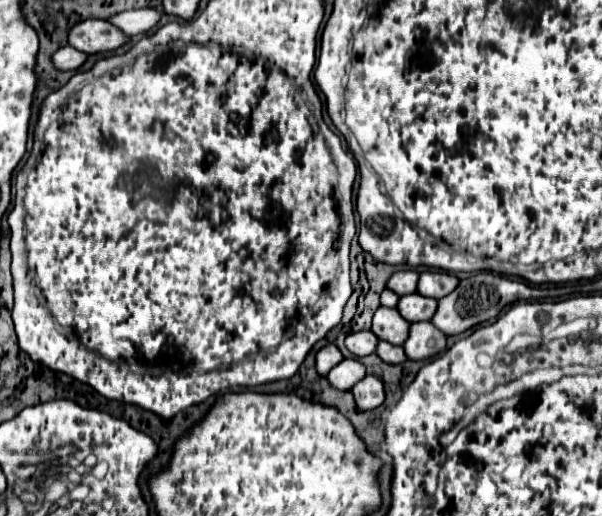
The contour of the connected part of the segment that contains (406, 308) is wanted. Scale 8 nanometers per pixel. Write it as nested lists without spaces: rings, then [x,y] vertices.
[[[412,293],[412,295],[400,297],[400,303],[396,309],[408,323],[418,323],[418,321],[430,321],[434,317],[436,307],[438,307],[438,301]]]

